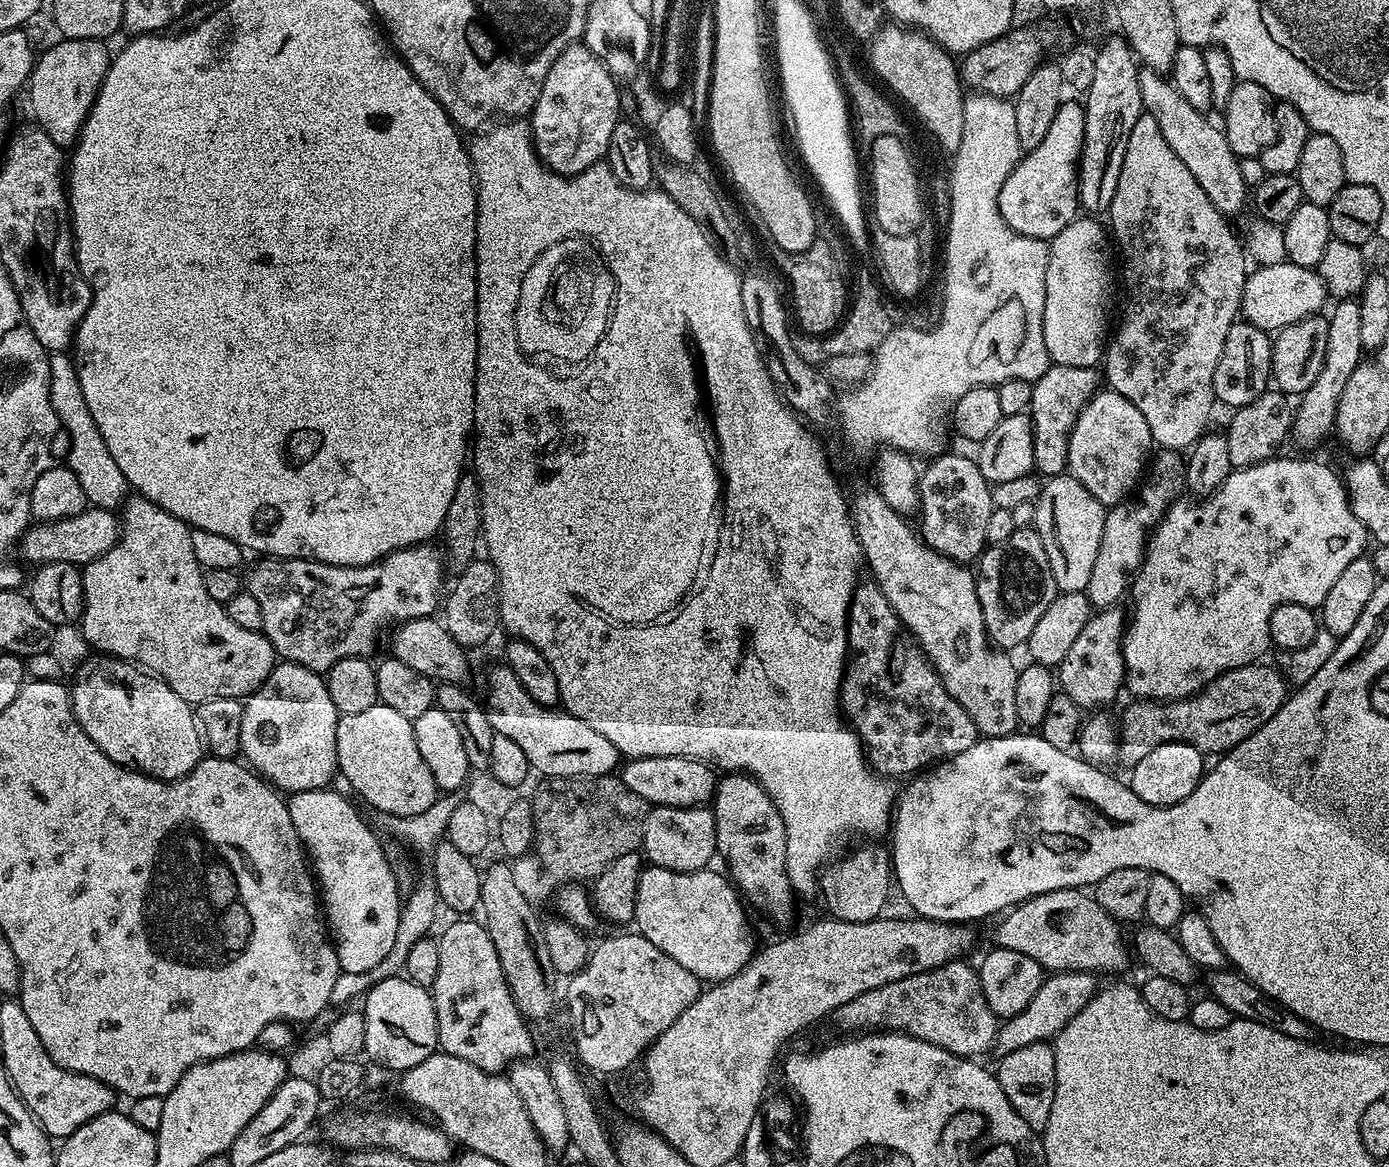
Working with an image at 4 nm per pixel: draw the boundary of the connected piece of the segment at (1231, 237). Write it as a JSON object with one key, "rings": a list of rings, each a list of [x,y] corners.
{"rings":[[[1147,114],[1140,115],[1138,122],[1134,122],[1134,130],[1130,130],[1122,170],[1118,174],[1118,190],[1114,190],[1112,205],[1108,207],[1106,216],[1107,219],[1112,219],[1110,232],[1115,243],[1116,240],[1120,243],[1120,252],[1124,255],[1124,288],[1128,291],[1128,301],[1124,304],[1124,317],[1121,318],[1120,325],[1117,328],[1115,325],[1114,335],[1107,341],[1102,372],[1106,377],[1107,387],[1122,395],[1123,398],[1128,398],[1138,408],[1139,413],[1146,418],[1153,445],[1161,444],[1159,446],[1161,449],[1183,453],[1204,435],[1209,427],[1208,419],[1212,416],[1212,404],[1217,403],[1212,385],[1214,366],[1218,366],[1218,358],[1222,356],[1222,346],[1226,342],[1226,334],[1230,330],[1230,326],[1237,323],[1238,317],[1241,315],[1240,303],[1246,275],[1245,249],[1242,247],[1241,237],[1237,233],[1236,236],[1232,233],[1232,228],[1228,225],[1231,223],[1226,219],[1224,213],[1218,211],[1214,202],[1210,202],[1210,198],[1206,198],[1206,190],[1202,190],[1202,186],[1198,186],[1194,174],[1190,174],[1190,170],[1186,170],[1186,165],[1179,160],[1178,154],[1174,154],[1174,150],[1170,150],[1166,138],[1162,138],[1162,130],[1158,130],[1158,122],[1154,122],[1154,118],[1150,118]]]}

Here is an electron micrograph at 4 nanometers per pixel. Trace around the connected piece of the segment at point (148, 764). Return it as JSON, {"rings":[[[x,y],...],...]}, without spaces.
{"rings":[[[96,654],[75,670],[76,681],[70,684],[72,709],[76,721],[86,730],[88,737],[96,743],[98,750],[106,754],[115,764],[153,776],[155,780],[180,780],[206,755],[204,737],[200,735],[200,726],[193,705],[186,703],[160,677],[115,656]]]}

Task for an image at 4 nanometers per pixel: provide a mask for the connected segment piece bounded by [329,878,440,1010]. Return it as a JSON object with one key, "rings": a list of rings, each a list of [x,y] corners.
{"rings":[[[424,878],[422,881],[419,879],[401,905],[397,937],[395,938],[393,949],[391,949],[389,953],[386,954],[386,958],[384,958],[382,962],[378,962],[372,970],[366,970],[357,974],[341,972],[331,991],[329,1007],[334,1010],[347,1007],[349,1000],[354,998],[357,998],[357,1000],[361,999],[364,995],[367,995],[367,992],[372,989],[373,986],[377,985],[378,982],[384,981],[386,978],[401,975],[404,971],[406,957],[410,954],[410,946],[425,939],[431,933],[429,931],[436,922],[438,910],[440,911],[440,903],[436,884],[430,878]]]}

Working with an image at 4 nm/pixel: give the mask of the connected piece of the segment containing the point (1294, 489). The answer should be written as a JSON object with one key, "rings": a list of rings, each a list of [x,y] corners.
{"rings":[[[1273,458],[1264,460],[1249,468],[1233,470],[1214,490],[1214,494],[1203,497],[1199,502],[1191,499],[1178,498],[1166,510],[1166,514],[1156,525],[1144,550],[1144,558],[1136,569],[1135,577],[1130,585],[1130,600],[1132,596],[1132,616],[1127,621],[1124,630],[1124,683],[1127,691],[1133,692],[1133,697],[1142,700],[1154,700],[1167,702],[1169,700],[1185,700],[1187,696],[1193,696],[1201,692],[1205,686],[1222,673],[1235,668],[1241,668],[1247,664],[1255,664],[1267,648],[1270,648],[1270,614],[1278,610],[1283,604],[1297,604],[1316,610],[1321,607],[1334,582],[1350,566],[1350,562],[1361,559],[1365,555],[1364,547],[1370,544],[1368,531],[1364,529],[1362,522],[1355,517],[1348,498],[1348,489],[1345,481],[1332,468],[1319,464],[1316,460],[1280,460]]]}

